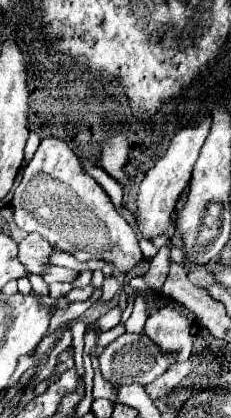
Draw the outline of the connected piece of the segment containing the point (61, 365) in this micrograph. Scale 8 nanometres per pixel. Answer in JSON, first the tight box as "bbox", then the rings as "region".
{"bbox":[48,348,74,384],"region":[[[66,348],[66,350],[58,356],[56,372],[54,372],[54,376],[50,378],[50,382],[48,382],[48,384],[54,384],[62,372],[66,372],[66,370],[70,370],[70,368],[72,368],[72,364],[74,364],[74,350],[72,350],[72,348]]]}

